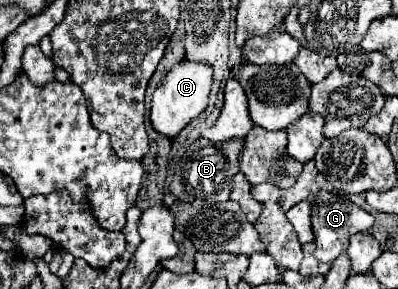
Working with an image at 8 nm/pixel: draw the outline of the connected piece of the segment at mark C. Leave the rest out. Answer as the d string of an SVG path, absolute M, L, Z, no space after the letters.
M184 60L178 66L174 66L152 96L152 108L150 108L152 128L160 136L166 136L170 140L176 138L186 128L188 122L192 122L208 108L210 86L212 86L212 68L208 68L206 64L192 64Z

